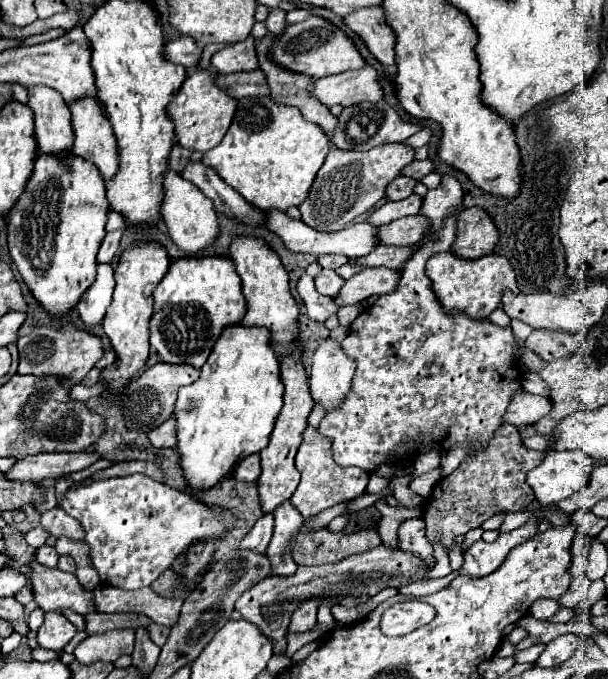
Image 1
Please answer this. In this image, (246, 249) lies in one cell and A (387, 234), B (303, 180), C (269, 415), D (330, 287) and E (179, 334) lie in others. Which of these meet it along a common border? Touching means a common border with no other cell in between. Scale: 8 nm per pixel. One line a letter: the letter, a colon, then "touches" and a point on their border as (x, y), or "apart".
A: apart
B: apart
C: touches (270, 335)
D: apart
E: touches (241, 287)

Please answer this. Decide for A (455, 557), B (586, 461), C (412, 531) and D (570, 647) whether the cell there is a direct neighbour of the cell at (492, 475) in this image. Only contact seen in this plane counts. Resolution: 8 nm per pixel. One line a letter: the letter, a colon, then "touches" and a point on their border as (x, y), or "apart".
A: touches (454, 539)
B: touches (527, 475)
C: touches (425, 530)
D: apart

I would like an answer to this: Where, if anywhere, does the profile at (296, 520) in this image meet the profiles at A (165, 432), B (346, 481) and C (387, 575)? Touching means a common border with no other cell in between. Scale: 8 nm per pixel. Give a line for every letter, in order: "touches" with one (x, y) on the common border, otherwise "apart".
A: apart
B: touches (298, 510)
C: touches (284, 577)

